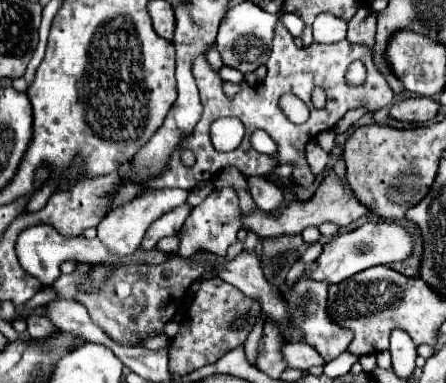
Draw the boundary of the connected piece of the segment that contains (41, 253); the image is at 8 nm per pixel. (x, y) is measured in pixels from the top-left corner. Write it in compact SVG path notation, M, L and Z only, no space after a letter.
M35 225L35 227L29 227L25 229L19 239L17 239L17 257L19 257L19 263L21 267L31 273L33 277L37 277L43 285L53 285L55 279L61 275L59 271L59 265L67 259L73 259L73 261L89 261L89 263L123 263L123 265L131 265L131 263L145 263L145 265L159 265L163 261L169 259L167 253L161 253L157 249L153 251L145 251L145 249L137 249L131 257L117 257L115 253L107 251L107 247L99 241L99 239L85 239L85 237L63 237L59 235L53 227L49 225Z

